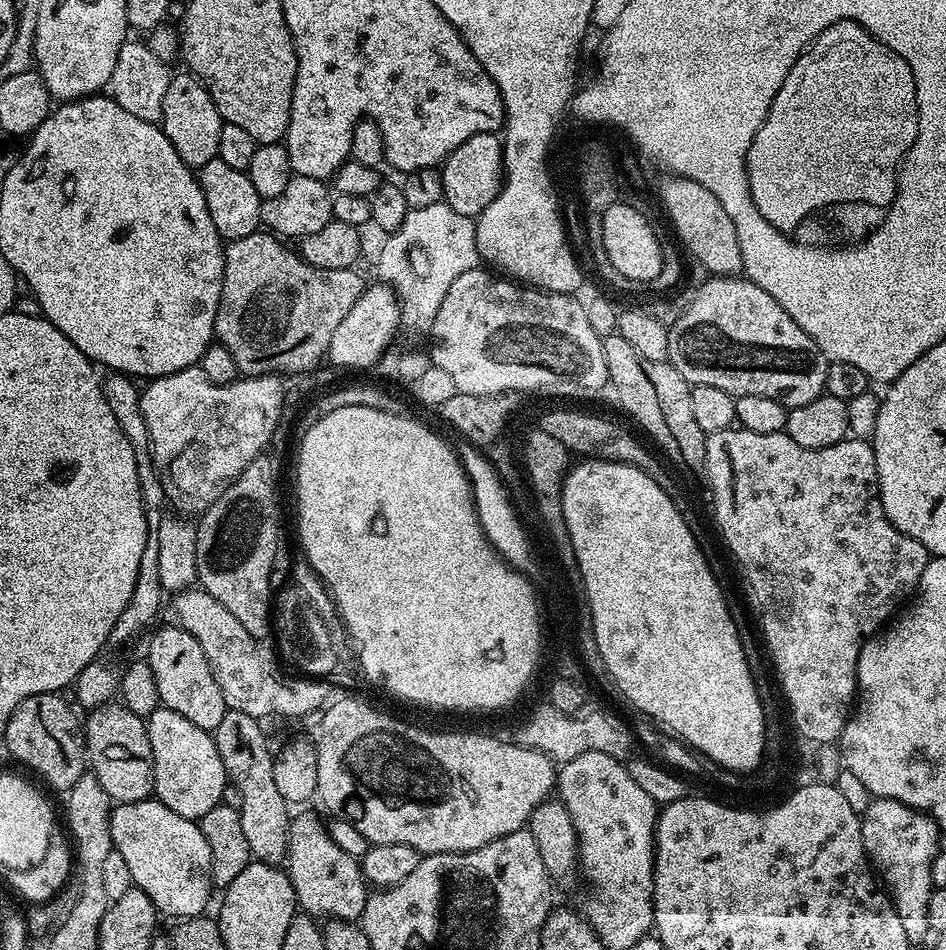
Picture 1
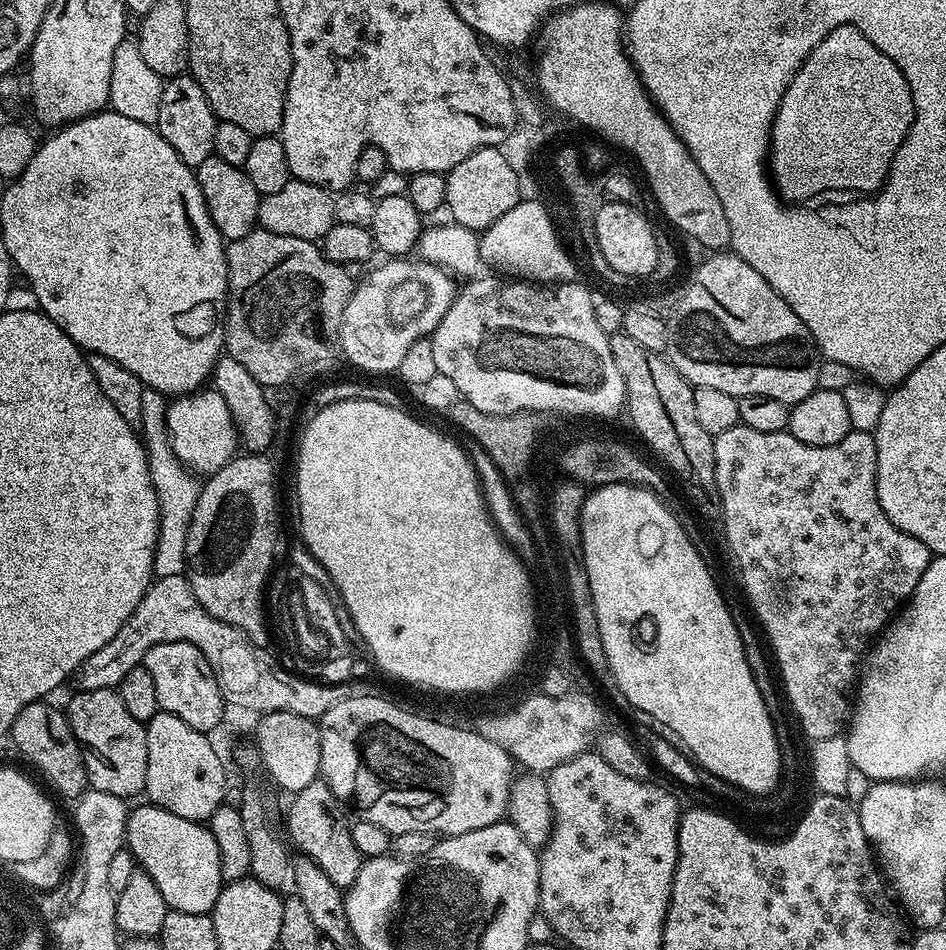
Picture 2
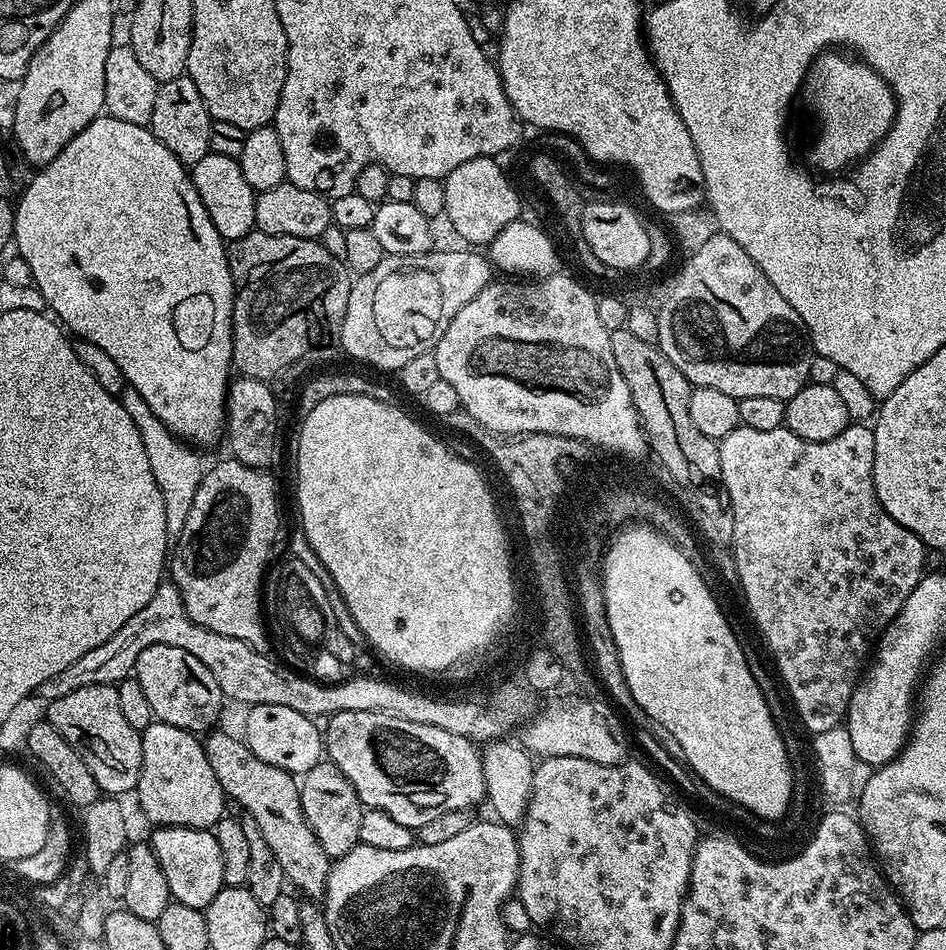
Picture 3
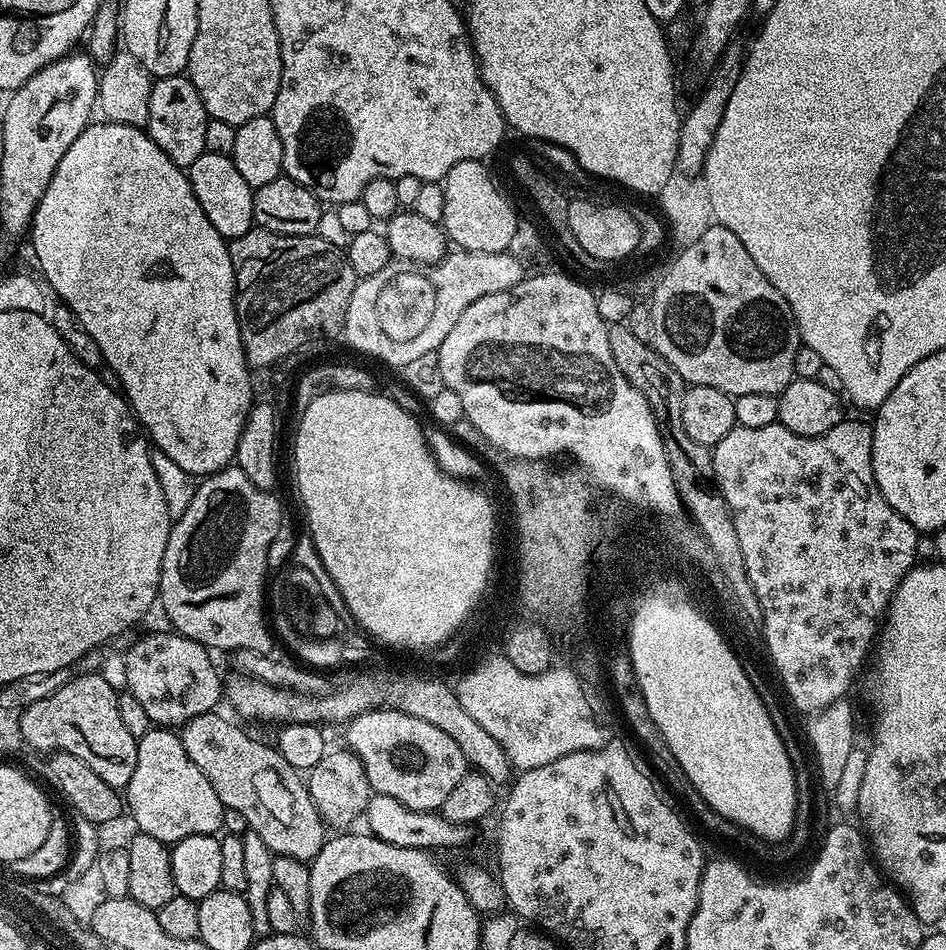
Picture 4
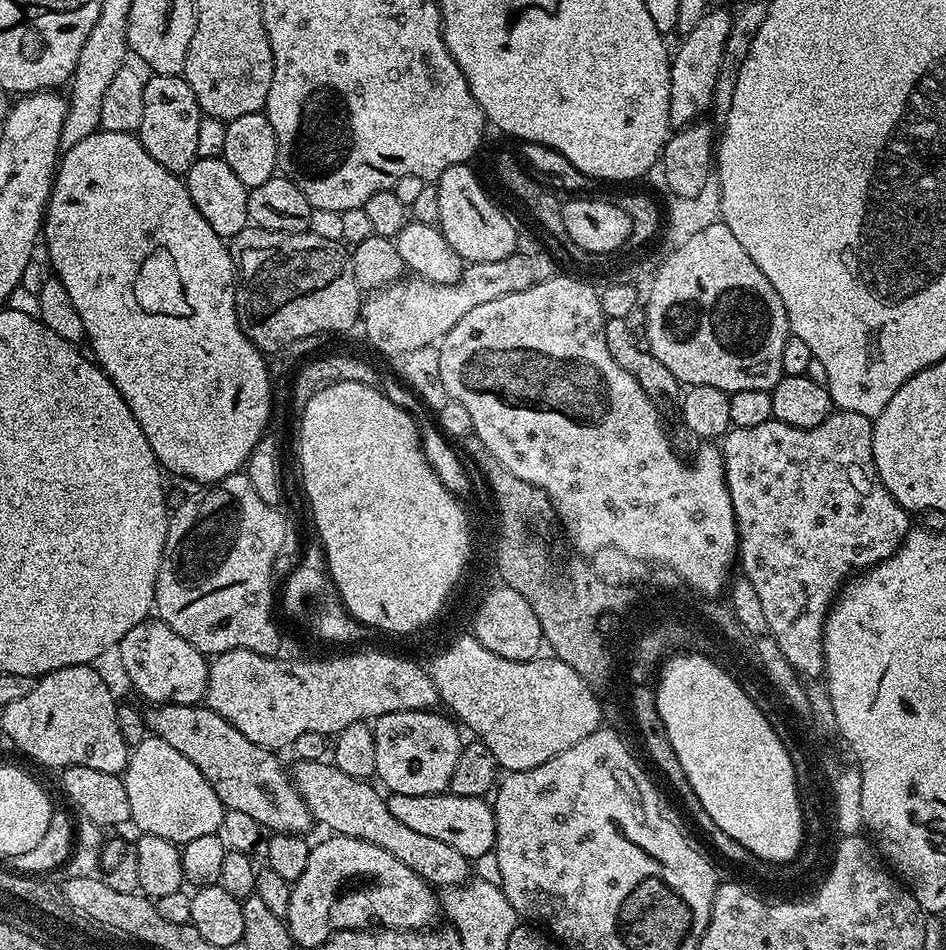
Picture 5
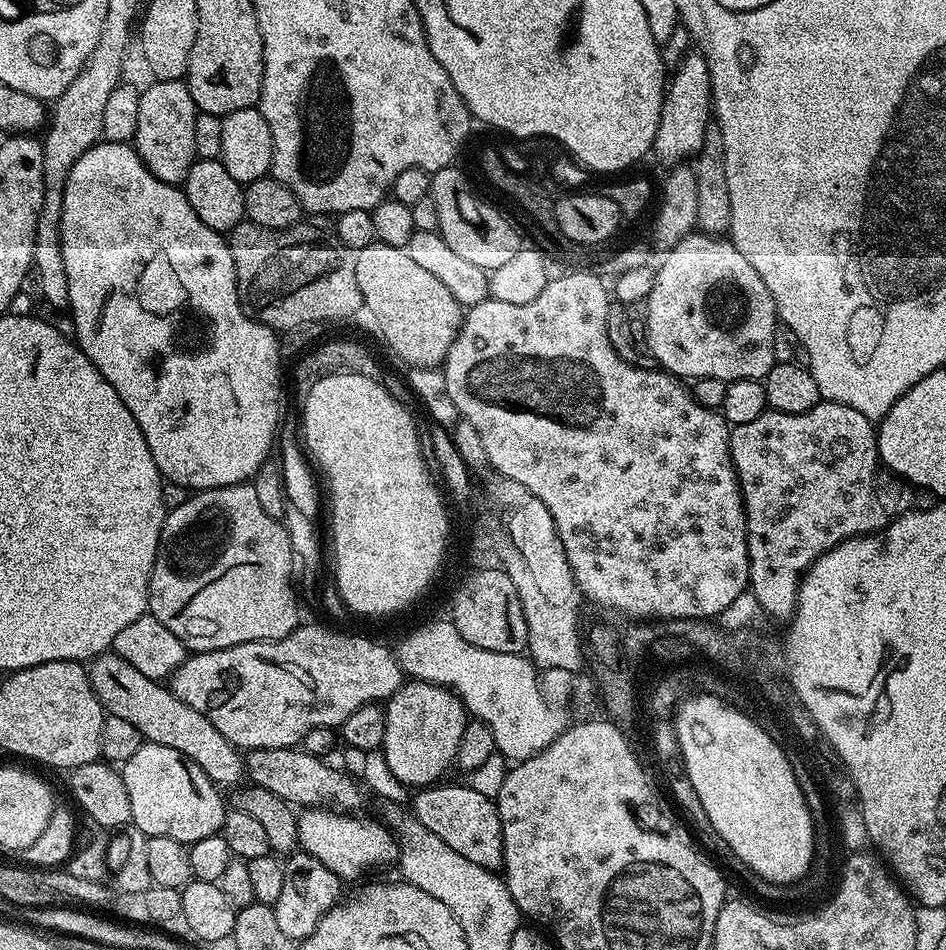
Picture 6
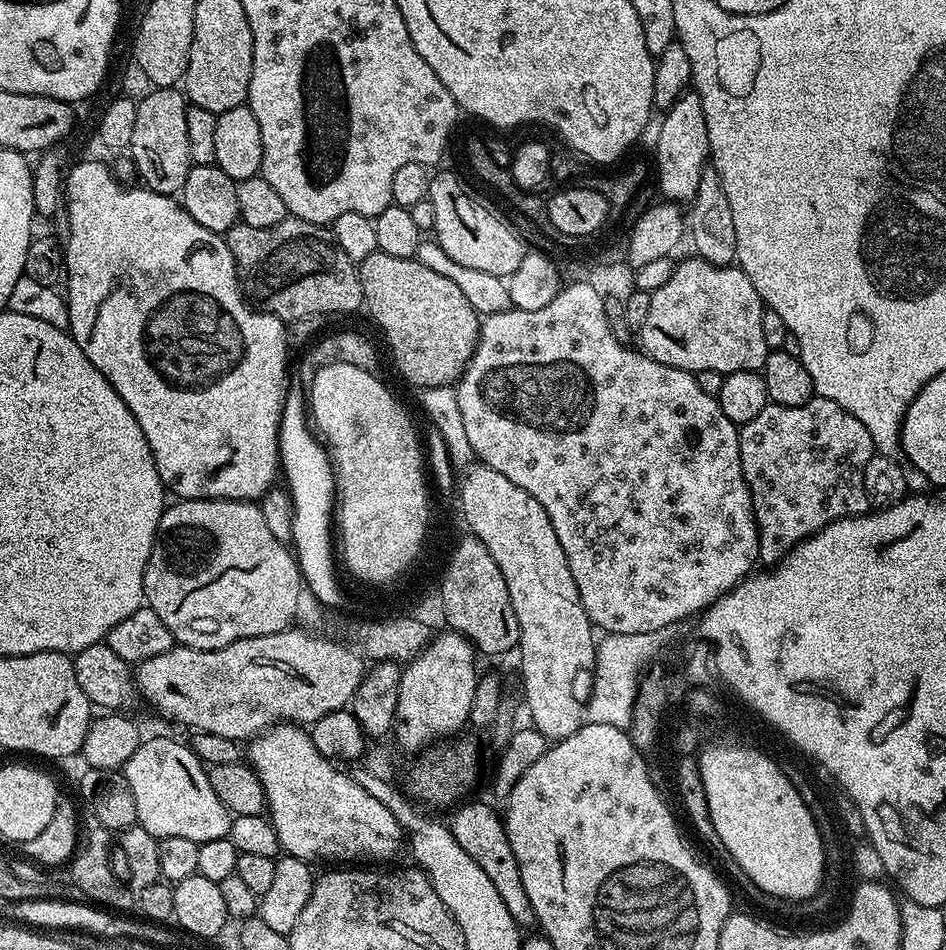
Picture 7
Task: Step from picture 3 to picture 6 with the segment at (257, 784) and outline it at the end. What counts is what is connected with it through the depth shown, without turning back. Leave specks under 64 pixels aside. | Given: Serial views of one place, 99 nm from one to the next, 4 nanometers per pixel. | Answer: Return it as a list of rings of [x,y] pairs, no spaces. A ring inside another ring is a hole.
[[[111,650],[91,661],[88,677],[105,713],[132,723],[147,743],[170,746],[170,750],[178,750],[178,754],[190,758],[190,762],[197,764],[211,778],[212,783],[221,789],[235,789],[245,779],[241,749],[222,738],[217,728],[205,716],[198,714],[194,706],[186,706],[182,698],[172,693],[171,687],[146,678],[146,674],[134,670],[134,666],[126,662],[126,658],[117,656]]]

